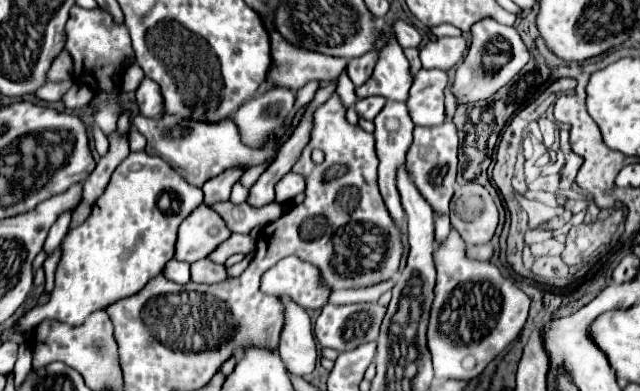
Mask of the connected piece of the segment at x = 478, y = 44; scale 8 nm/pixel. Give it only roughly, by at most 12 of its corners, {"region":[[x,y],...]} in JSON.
{"region":[[485,17],[451,87],[491,97],[529,61],[517,29]]}

